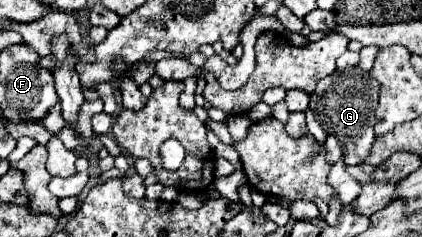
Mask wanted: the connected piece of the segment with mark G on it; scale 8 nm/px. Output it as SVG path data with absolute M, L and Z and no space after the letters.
M358 66L348 70L336 70L326 80L318 82L316 92L310 96L310 108L316 114L316 120L324 124L328 132L332 132L336 138L340 138L344 152L346 152L346 164L360 166L364 164L364 158L370 154L370 146L374 144L374 110L378 104L378 82L374 82L368 72L360 70Z

